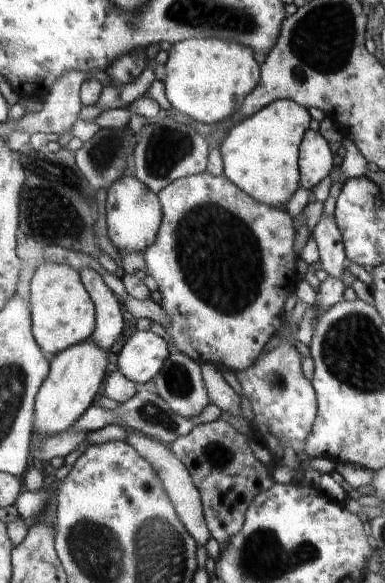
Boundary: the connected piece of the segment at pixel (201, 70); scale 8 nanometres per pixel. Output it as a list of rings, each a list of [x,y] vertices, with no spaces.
[[[216,37],[190,38],[173,43],[168,52],[164,65],[166,75],[162,81],[167,100],[173,110],[206,125],[230,118],[258,85],[261,76],[253,49],[236,42],[225,42]]]

